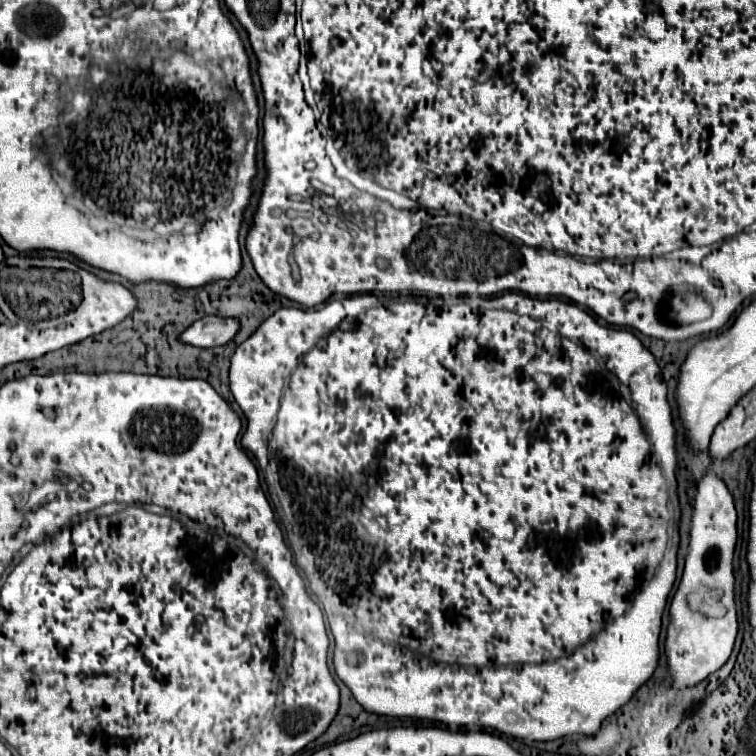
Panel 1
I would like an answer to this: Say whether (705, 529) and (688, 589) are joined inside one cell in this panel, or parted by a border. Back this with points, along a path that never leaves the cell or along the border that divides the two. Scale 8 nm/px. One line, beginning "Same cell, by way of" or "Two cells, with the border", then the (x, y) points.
Same cell, by way of (695, 559)

